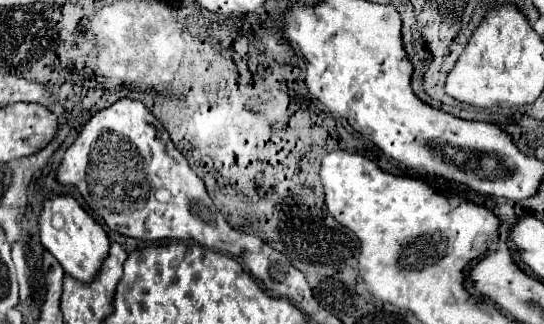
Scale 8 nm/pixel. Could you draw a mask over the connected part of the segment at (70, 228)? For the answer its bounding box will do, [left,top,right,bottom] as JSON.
[37,194,109,282]

